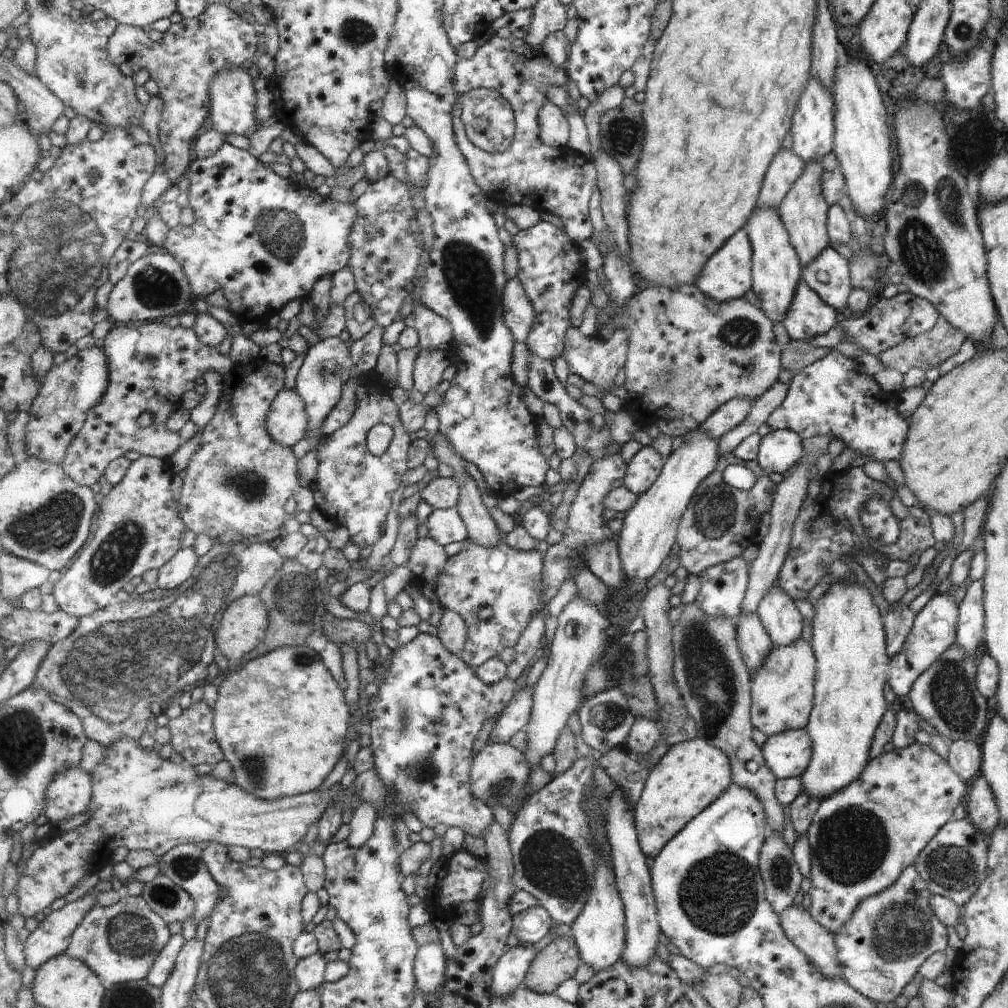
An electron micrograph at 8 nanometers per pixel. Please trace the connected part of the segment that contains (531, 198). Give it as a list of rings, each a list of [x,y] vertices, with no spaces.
[[[493,35],[489,41],[487,41],[483,46],[477,50],[477,53],[473,58],[471,59],[463,59],[460,58],[459,62],[457,62],[457,67],[455,70],[456,74],[456,90],[457,94],[459,94],[459,98],[461,96],[468,94],[468,92],[472,92],[476,89],[494,89],[497,90],[500,94],[503,94],[503,97],[511,104],[511,107],[513,108],[515,118],[516,118],[516,134],[515,138],[513,138],[513,144],[511,144],[511,148],[507,150],[507,152],[486,152],[485,150],[481,150],[481,148],[477,148],[471,140],[468,140],[466,130],[464,127],[464,123],[462,120],[462,101],[457,100],[456,106],[453,106],[453,128],[456,131],[457,136],[457,146],[461,146],[461,154],[465,156],[465,160],[467,160],[467,163],[469,164],[470,170],[472,171],[473,178],[477,180],[477,184],[485,190],[485,194],[488,195],[488,199],[491,201],[494,201],[498,205],[502,206],[529,206],[533,209],[536,209],[537,211],[541,212],[543,210],[548,210],[550,208],[553,208],[552,211],[557,214],[557,216],[561,216],[563,218],[563,222],[565,222],[565,225],[567,228],[565,228],[566,234],[568,235],[568,238],[571,239],[576,244],[580,243],[582,240],[589,240],[591,236],[593,236],[593,226],[591,226],[591,218],[589,218],[589,202],[591,202],[591,196],[593,196],[593,190],[598,189],[598,175],[597,170],[595,168],[595,164],[593,164],[593,161],[587,157],[587,156],[561,156],[559,155],[558,150],[555,150],[551,146],[547,146],[547,144],[544,144],[541,142],[540,138],[540,112],[541,108],[545,106],[545,102],[549,102],[548,98],[548,92],[549,92],[549,86],[553,86],[553,84],[559,84],[559,86],[564,86],[567,81],[569,81],[570,77],[568,76],[568,73],[566,72],[566,68],[561,68],[561,66],[557,66],[555,62],[547,54],[545,54],[545,50],[543,50],[543,46],[531,46],[529,42],[525,42],[524,39],[517,40],[517,38],[513,38],[513,36],[510,36],[509,38],[500,38],[499,36]]]

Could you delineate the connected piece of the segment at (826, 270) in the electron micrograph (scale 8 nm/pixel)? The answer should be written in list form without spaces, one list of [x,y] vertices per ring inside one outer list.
[[[828,247],[816,260],[801,270],[802,282],[816,292],[840,316],[847,312],[847,298],[851,291],[849,264],[845,258]]]

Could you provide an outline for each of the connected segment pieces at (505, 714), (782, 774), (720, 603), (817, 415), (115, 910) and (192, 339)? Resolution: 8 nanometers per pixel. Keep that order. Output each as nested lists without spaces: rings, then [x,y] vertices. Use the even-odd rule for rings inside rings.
[[[522,688],[504,709],[490,734],[487,744],[511,742],[519,731],[525,731],[531,721],[534,688]]]
[[[805,729],[771,736],[761,748],[765,764],[777,780],[801,776],[812,761],[812,740]]]
[[[733,558],[725,564],[717,564],[699,574],[701,577],[701,594],[695,602],[701,604],[703,612],[713,618],[731,618],[736,620],[741,615],[745,596],[748,594],[750,582],[750,565],[743,558]]]
[[[830,350],[827,356],[805,366],[797,374],[788,375],[787,393],[777,410],[773,412],[767,425],[772,431],[785,430],[793,432],[799,439],[831,436],[843,442],[845,448],[852,450],[857,456],[868,458],[869,461],[899,461],[899,452],[903,446],[903,438],[908,424],[897,414],[897,395],[883,392],[873,376],[866,374],[865,368],[856,359],[846,358]]]
[[[122,895],[115,905],[89,912],[83,924],[75,930],[66,954],[85,962],[109,989],[117,984],[148,979],[171,938],[168,923],[149,907],[145,898]]]
[[[160,320],[115,324],[104,339],[102,350],[110,366],[107,393],[100,404],[89,410],[84,430],[75,436],[63,462],[65,472],[75,482],[89,487],[99,482],[113,460],[124,457],[127,452],[170,459],[183,443],[179,434],[171,432],[165,424],[179,408],[185,390],[193,391],[195,380],[207,372],[225,376],[234,366],[228,355],[205,346],[193,328],[179,325],[171,328]],[[143,414],[152,416],[153,423],[147,428],[139,426],[139,416]]]

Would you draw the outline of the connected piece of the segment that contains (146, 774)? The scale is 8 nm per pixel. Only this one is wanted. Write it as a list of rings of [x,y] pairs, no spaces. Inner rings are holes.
[[[123,738],[115,746],[107,747],[104,762],[99,763],[91,776],[94,790],[87,821],[72,831],[52,835],[49,840],[40,842],[30,859],[17,862],[13,869],[9,889],[13,900],[14,918],[25,928],[34,925],[34,918],[39,912],[42,913],[55,900],[71,894],[79,886],[79,882],[85,878],[81,876],[81,866],[85,868],[95,854],[107,854],[124,846],[129,851],[151,850],[157,857],[163,857],[174,847],[186,843],[219,842],[225,846],[238,845],[251,850],[258,848],[263,854],[270,852],[282,855],[291,850],[297,842],[301,842],[309,826],[317,824],[329,809],[339,806],[343,808],[343,812],[349,809],[354,813],[361,804],[365,804],[355,800],[352,787],[343,789],[339,783],[324,791],[277,800],[261,800],[237,785],[228,784],[209,775],[201,776],[191,765],[173,764],[171,760],[161,758],[157,750],[149,752],[131,738]]]

